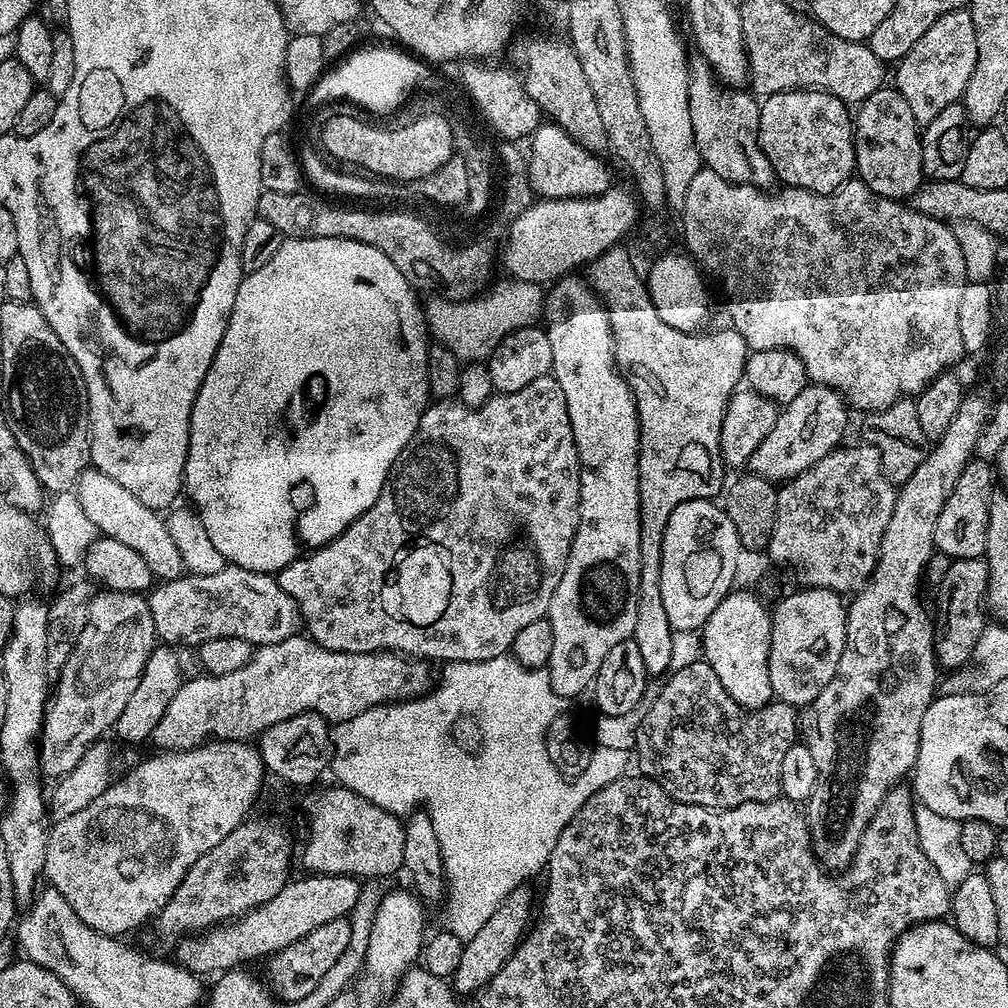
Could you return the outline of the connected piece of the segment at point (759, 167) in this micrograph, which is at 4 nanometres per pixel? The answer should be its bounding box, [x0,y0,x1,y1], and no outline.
[688,58,777,190]

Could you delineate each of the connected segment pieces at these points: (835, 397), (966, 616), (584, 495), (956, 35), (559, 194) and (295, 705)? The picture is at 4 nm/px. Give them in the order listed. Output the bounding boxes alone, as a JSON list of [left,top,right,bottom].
[[746,383,848,482],[934,558,990,670],[542,278,640,698],[894,7,977,125],[526,122,610,200],[150,634,425,752]]

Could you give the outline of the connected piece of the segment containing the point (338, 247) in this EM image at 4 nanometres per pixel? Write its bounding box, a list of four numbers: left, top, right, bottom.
[184,236,430,574]

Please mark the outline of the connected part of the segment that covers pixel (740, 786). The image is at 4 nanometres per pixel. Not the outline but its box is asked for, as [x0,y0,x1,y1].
[634,658,798,808]

